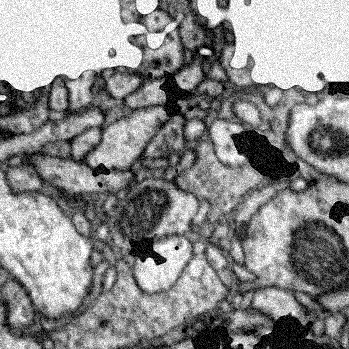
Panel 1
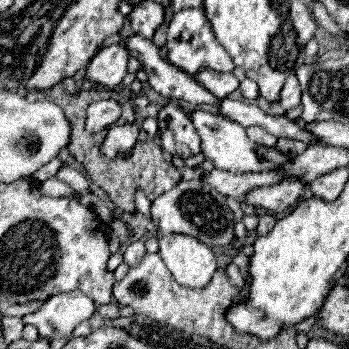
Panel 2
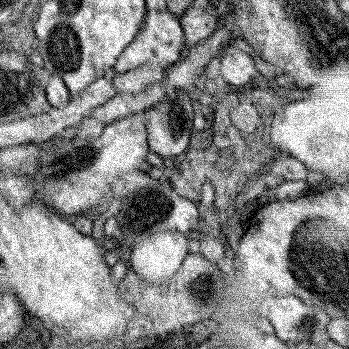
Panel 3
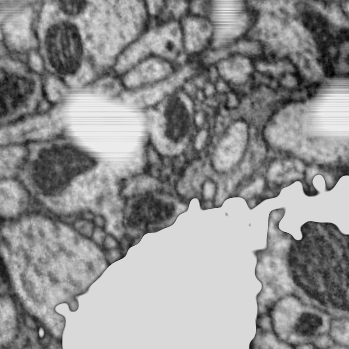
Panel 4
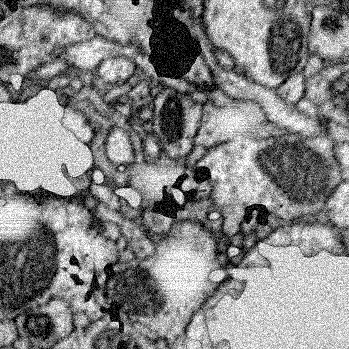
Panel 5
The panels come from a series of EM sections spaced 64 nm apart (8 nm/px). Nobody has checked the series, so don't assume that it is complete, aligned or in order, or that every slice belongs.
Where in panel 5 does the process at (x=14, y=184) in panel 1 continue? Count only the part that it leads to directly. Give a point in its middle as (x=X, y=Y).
(x=343, y=209)

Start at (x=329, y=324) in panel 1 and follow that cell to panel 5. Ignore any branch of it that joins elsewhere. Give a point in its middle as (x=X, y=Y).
(x=1, y=334)

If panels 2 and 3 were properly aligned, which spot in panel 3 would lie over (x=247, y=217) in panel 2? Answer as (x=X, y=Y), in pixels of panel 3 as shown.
(x=101, y=217)

